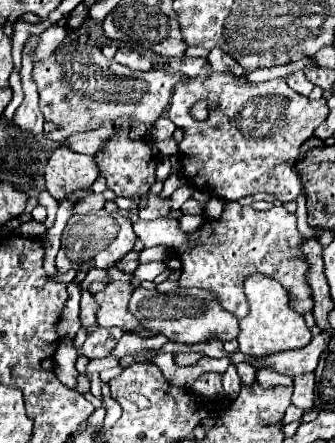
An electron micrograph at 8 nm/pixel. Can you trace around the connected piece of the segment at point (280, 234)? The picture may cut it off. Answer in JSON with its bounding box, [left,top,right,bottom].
[134,201,314,319]

